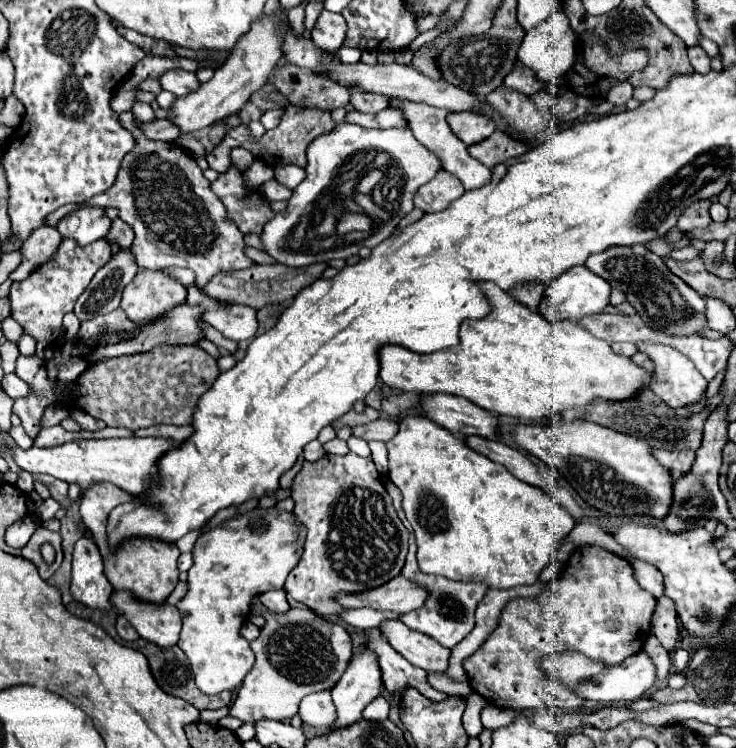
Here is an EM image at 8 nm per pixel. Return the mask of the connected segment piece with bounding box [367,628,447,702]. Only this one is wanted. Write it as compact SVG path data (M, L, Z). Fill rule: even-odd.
M377 628L367 630L367 646L377 652L379 666L383 672L383 684L391 694L403 694L407 688L415 688L433 702L447 700L447 694L431 688L431 684L427 682L427 672L415 668L399 652L395 652Z

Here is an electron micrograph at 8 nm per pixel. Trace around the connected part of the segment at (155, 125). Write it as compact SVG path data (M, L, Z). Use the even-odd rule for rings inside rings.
M153 120L153 122L139 122L139 128L145 136L151 140L163 140L163 142L175 142L179 138L179 130L169 120Z

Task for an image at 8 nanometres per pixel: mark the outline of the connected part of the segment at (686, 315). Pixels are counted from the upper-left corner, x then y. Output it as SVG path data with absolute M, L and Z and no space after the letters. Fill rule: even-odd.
M637 244L635 248L609 248L607 252L601 252L601 256L591 256L591 260L587 260L587 268L607 280L611 288L621 290L649 328L667 334L693 334L695 328L705 328L701 296L679 276L675 276L665 266L661 256L649 252L645 246Z

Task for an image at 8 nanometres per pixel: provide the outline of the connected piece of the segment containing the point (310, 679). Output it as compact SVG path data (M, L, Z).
M291 608L283 614L267 610L265 626L251 642L251 650L255 652L255 664L247 672L243 688L239 688L229 712L243 722L293 718L299 710L299 702L307 694L331 690L339 682L353 654L347 630L337 622L317 616L309 608Z

